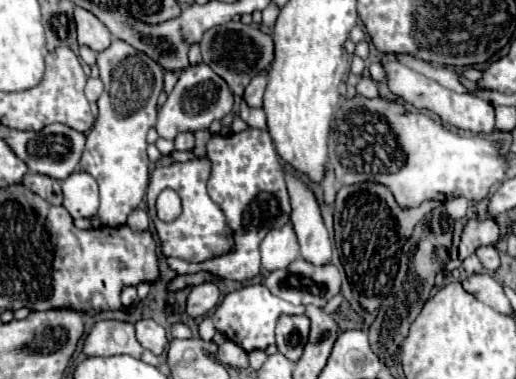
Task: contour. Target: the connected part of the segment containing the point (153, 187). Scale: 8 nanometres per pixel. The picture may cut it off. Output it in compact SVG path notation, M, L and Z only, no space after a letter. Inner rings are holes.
M195 159L187 163L171 163L165 167L155 167L149 177L149 189L147 189L147 201L149 201L149 217L153 219L157 227L157 235L161 239L161 249L167 257L179 257L187 261L203 261L209 257L219 255L219 251L227 251L231 247L231 231L227 231L227 221L223 219L223 211L209 199L205 183L207 175L211 173L211 165L207 159ZM163 189L173 189L183 201L183 213L171 221L165 223L157 217L155 201L157 195Z

